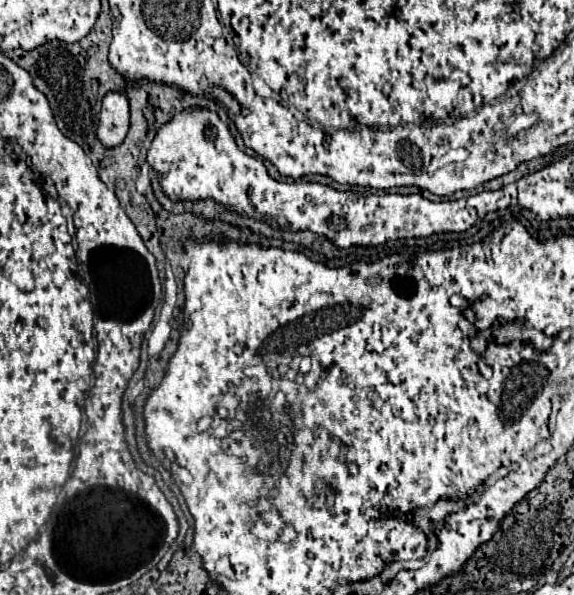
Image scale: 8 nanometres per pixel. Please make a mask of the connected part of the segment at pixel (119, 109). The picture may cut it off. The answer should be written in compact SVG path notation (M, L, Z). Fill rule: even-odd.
M109 92L103 98L103 108L99 112L97 138L105 148L115 148L125 140L130 127L130 105L125 94Z

